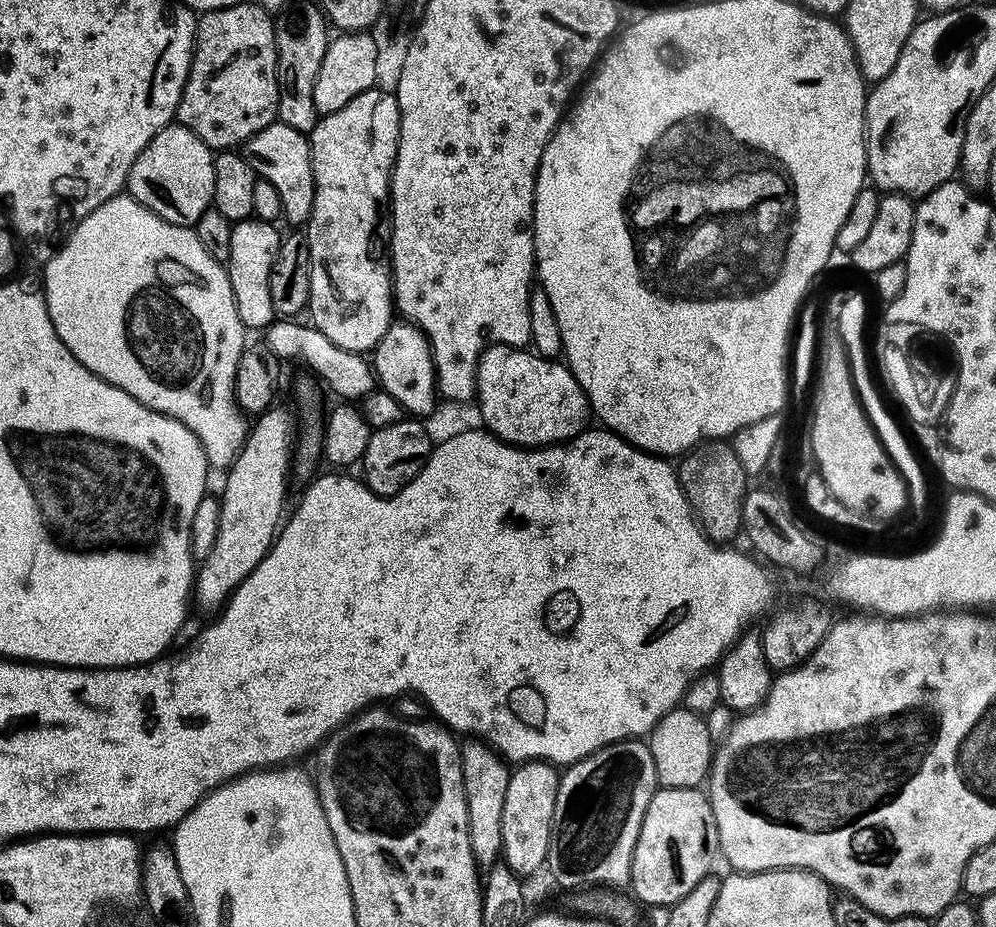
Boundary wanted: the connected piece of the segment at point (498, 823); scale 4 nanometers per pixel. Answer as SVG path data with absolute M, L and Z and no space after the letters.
M469 739L460 750L460 765L466 790L466 810L470 830L470 850L474 850L476 866L487 870L501 859L502 805L506 803L506 786L510 775L509 765L495 748L475 739Z

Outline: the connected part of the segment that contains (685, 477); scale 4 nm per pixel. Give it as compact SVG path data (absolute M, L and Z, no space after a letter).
M723 439L701 442L683 453L680 462L680 489L688 499L688 507L695 516L700 531L705 532L709 540L716 544L732 542L736 532L738 536L742 528L742 506L750 488L750 478L742 470L742 462L738 462L738 454L734 454L731 443Z

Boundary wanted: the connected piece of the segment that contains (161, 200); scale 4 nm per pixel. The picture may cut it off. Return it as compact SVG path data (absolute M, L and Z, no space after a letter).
M173 122L149 142L142 154L138 154L134 166L130 166L126 192L166 222L192 228L204 211L213 207L213 149L208 148L198 134Z

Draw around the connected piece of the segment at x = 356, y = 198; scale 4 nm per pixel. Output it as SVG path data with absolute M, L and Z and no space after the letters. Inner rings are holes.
M376 86L346 102L342 110L320 116L310 134L316 189L312 217L306 225L312 263L307 311L312 312L312 327L326 334L334 346L342 346L342 350L371 353L394 319L392 270L386 255L386 237L390 232L386 213L390 208L390 181L399 137L400 111L395 95L391 91L379 92Z

